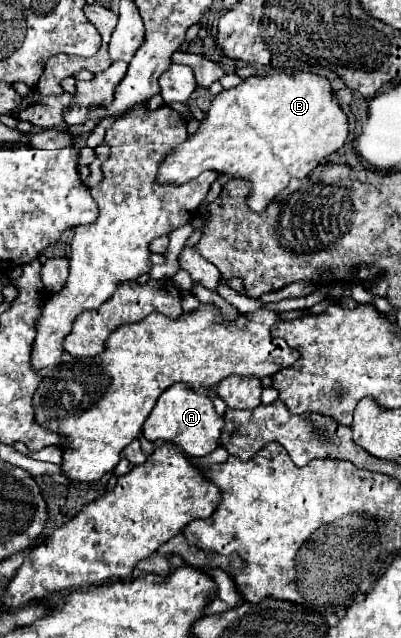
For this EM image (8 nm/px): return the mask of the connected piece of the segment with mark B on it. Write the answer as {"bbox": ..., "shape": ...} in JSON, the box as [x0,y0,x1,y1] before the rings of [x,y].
{"bbox":[156,72,348,212],"shape":[[[306,72],[252,76],[212,100],[198,130],[162,160],[156,182],[180,186],[204,170],[214,170],[220,176],[250,182],[246,204],[250,210],[262,212],[292,178],[308,176],[346,138],[348,118],[336,104],[326,78]]]}

